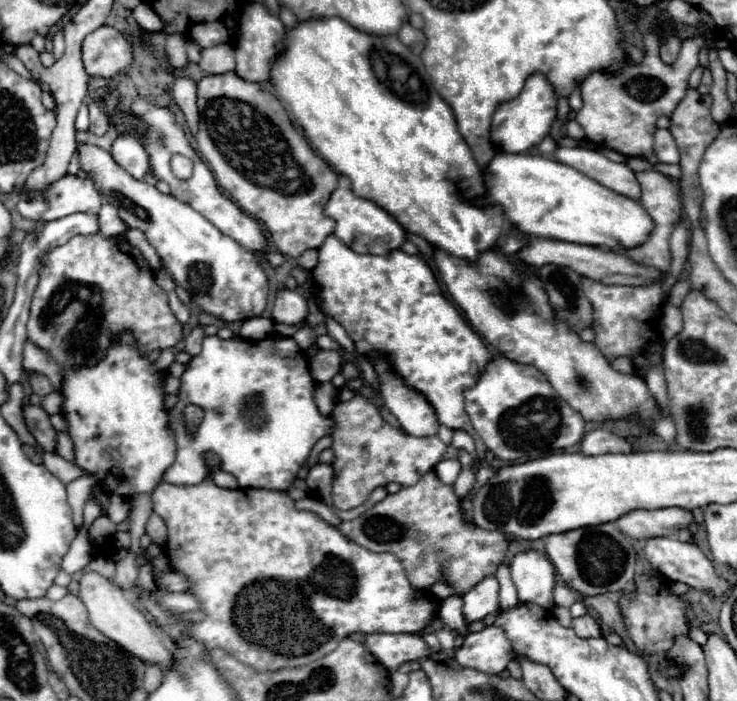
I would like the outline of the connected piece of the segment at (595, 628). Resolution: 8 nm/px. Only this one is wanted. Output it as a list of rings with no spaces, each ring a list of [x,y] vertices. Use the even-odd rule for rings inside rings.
[[[583,615],[573,619],[573,629],[579,637],[601,637],[601,625],[597,623],[597,619],[593,615]]]

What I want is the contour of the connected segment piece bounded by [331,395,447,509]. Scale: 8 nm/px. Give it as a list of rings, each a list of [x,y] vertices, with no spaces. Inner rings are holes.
[[[355,395],[351,401],[339,401],[331,413],[335,421],[333,431],[333,505],[337,509],[353,509],[367,501],[373,489],[385,487],[387,483],[415,485],[425,473],[429,473],[443,457],[447,445],[437,437],[413,437],[401,433],[389,425],[379,407],[375,407],[367,397]]]

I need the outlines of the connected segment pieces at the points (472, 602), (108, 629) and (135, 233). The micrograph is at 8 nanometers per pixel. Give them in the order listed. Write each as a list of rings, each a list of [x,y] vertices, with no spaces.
[[[485,577],[479,585],[463,595],[463,617],[467,623],[483,621],[487,615],[499,611],[499,583],[497,579]]]
[[[85,571],[79,579],[79,595],[77,597],[87,607],[89,621],[97,631],[101,631],[111,641],[117,641],[117,645],[121,645],[125,651],[133,653],[135,657],[141,657],[141,661],[157,663],[157,665],[161,665],[161,669],[169,667],[169,661],[173,661],[171,647],[161,637],[161,633],[145,619],[145,615],[139,611],[135,601],[115,581],[103,577],[95,571]]]
[[[127,229],[125,237],[127,237],[127,241],[129,241],[131,245],[135,245],[135,247],[147,257],[147,261],[151,263],[153,269],[161,269],[159,255],[157,255],[157,251],[153,249],[153,245],[147,241],[147,237],[145,237],[145,233],[143,233],[141,229]]]

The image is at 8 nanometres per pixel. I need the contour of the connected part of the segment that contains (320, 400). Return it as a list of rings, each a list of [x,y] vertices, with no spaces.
[[[331,381],[319,383],[315,389],[315,401],[317,401],[317,407],[321,409],[321,413],[325,413],[325,415],[331,413],[333,405],[335,405],[333,399],[337,399],[337,387]]]

